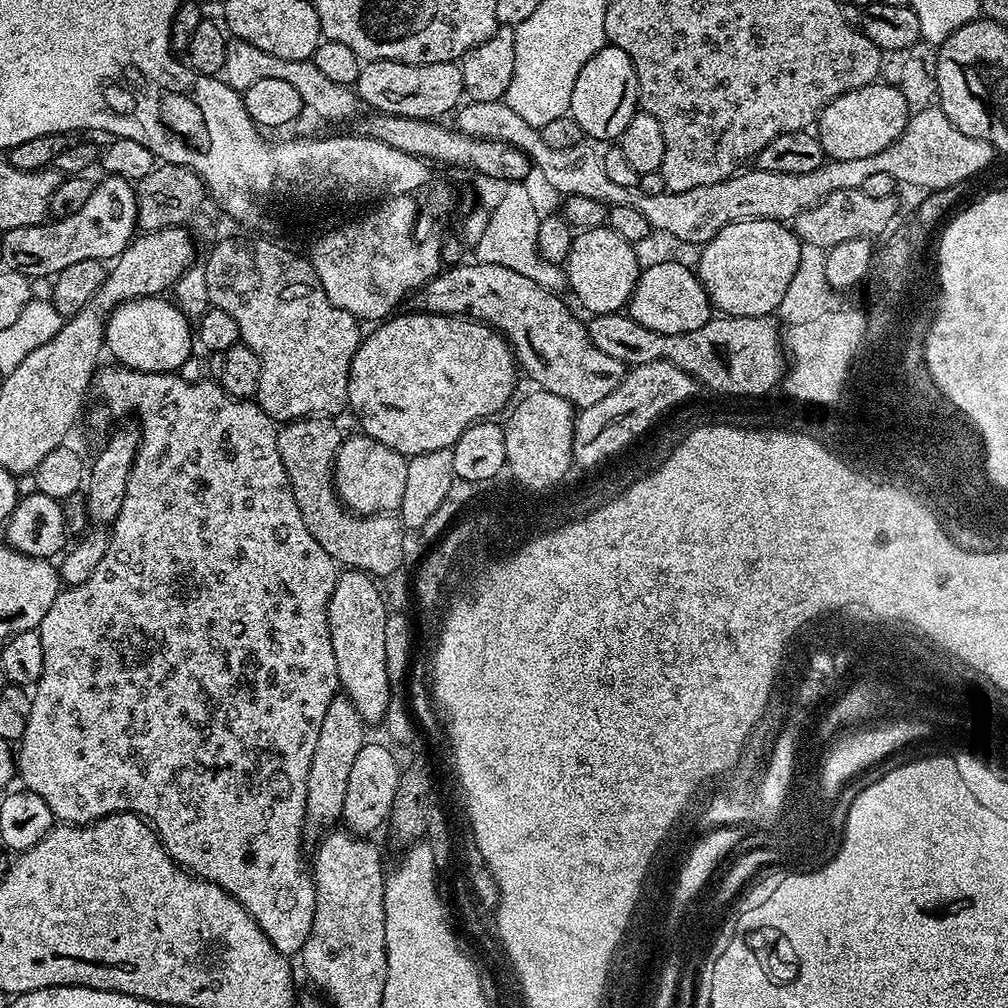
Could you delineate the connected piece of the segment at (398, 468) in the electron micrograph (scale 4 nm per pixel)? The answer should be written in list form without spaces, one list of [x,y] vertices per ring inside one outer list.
[[[363,434],[345,435],[336,451],[334,479],[340,501],[349,512],[357,514],[392,514],[399,509],[406,487],[408,460],[390,446],[382,446]]]

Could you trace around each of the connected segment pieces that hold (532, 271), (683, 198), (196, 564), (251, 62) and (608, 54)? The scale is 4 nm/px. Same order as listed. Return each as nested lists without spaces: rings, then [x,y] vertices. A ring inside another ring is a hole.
[[[508,182],[501,187],[504,189],[501,190],[496,205],[491,205],[486,230],[474,247],[474,260],[477,264],[506,266],[510,270],[518,270],[518,274],[538,282],[538,286],[560,294],[568,288],[568,277],[561,265],[550,264],[540,257],[536,242],[542,212],[541,209],[536,209],[536,200],[528,186],[524,182]]]
[[[469,101],[455,113],[457,131],[483,140],[502,141],[514,145],[528,156],[533,167],[538,168],[543,180],[562,196],[578,196],[602,201],[606,206],[632,206],[645,215],[653,231],[666,232],[680,240],[702,246],[710,238],[734,221],[742,220],[794,220],[800,212],[813,208],[838,190],[860,188],[870,175],[887,174],[899,185],[924,188],[923,191],[953,188],[962,181],[986,169],[993,158],[995,148],[988,140],[970,138],[950,122],[938,106],[917,109],[908,120],[906,130],[885,150],[867,158],[826,160],[818,169],[808,174],[778,174],[777,171],[762,171],[759,168],[741,171],[730,179],[710,186],[695,187],[682,192],[664,192],[646,195],[635,188],[615,185],[606,178],[599,151],[585,142],[569,149],[555,150],[542,142],[539,129],[523,121],[509,108],[505,101]]]
[[[123,366],[101,367],[94,377],[94,392],[97,392],[104,401],[103,407],[113,417],[120,416],[123,412],[136,412],[135,419],[140,425],[140,445],[136,451],[136,457],[130,470],[130,478],[126,482],[126,498],[122,501],[122,510],[118,510],[118,518],[110,525],[112,537],[110,538],[110,550],[98,562],[94,574],[86,582],[75,586],[65,587],[56,595],[50,610],[46,610],[46,618],[42,618],[38,629],[42,638],[42,674],[40,680],[34,686],[31,693],[32,705],[30,706],[30,722],[26,722],[26,730],[18,741],[18,751],[15,753],[16,770],[18,780],[29,792],[38,794],[46,806],[50,806],[53,817],[65,824],[93,824],[115,812],[135,812],[137,816],[148,821],[152,825],[164,849],[170,854],[170,858],[185,872],[208,880],[211,884],[217,884],[219,888],[225,888],[254,918],[254,922],[270,938],[270,942],[284,956],[295,957],[303,948],[306,938],[310,934],[310,926],[314,922],[314,906],[316,905],[316,887],[312,881],[311,871],[306,870],[306,856],[304,860],[304,832],[306,833],[306,782],[310,774],[310,758],[314,758],[314,746],[318,742],[318,730],[320,729],[320,714],[322,711],[322,699],[320,700],[320,640],[322,644],[322,629],[326,624],[326,597],[334,590],[338,575],[338,565],[318,542],[314,542],[314,534],[306,530],[306,522],[302,522],[302,514],[298,510],[298,502],[294,502],[294,490],[290,486],[290,478],[286,478],[286,470],[282,466],[282,458],[278,454],[278,442],[276,433],[278,431],[277,421],[271,420],[262,411],[255,399],[238,400],[229,394],[226,389],[221,388],[219,383],[208,380],[196,380],[191,384],[183,380],[176,372],[135,372],[133,368]]]
[[[229,39],[226,46],[226,62],[222,79],[234,91],[243,93],[254,86],[254,82],[262,82],[265,78],[279,78],[282,82],[290,82],[294,90],[298,90],[298,98],[302,98],[305,109],[324,120],[355,121],[362,112],[362,101],[355,87],[338,82],[330,82],[318,66],[310,60],[295,60],[294,58],[277,58],[275,54],[265,52],[259,44],[251,44],[245,40]]]
[[[605,46],[582,66],[582,74],[578,74],[578,82],[574,82],[572,95],[572,111],[570,115],[582,126],[585,137],[589,141],[619,141],[622,130],[626,130],[626,122],[638,111],[638,89],[636,71],[630,62],[630,54],[626,50],[618,50]]]

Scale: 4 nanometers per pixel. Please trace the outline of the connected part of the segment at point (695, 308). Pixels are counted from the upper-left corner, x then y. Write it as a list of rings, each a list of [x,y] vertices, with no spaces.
[[[674,261],[661,262],[658,266],[641,271],[640,281],[636,283],[632,299],[626,305],[626,312],[634,318],[634,322],[646,326],[646,330],[667,336],[698,330],[714,316],[712,302],[708,299],[708,292],[699,275],[693,269]]]

